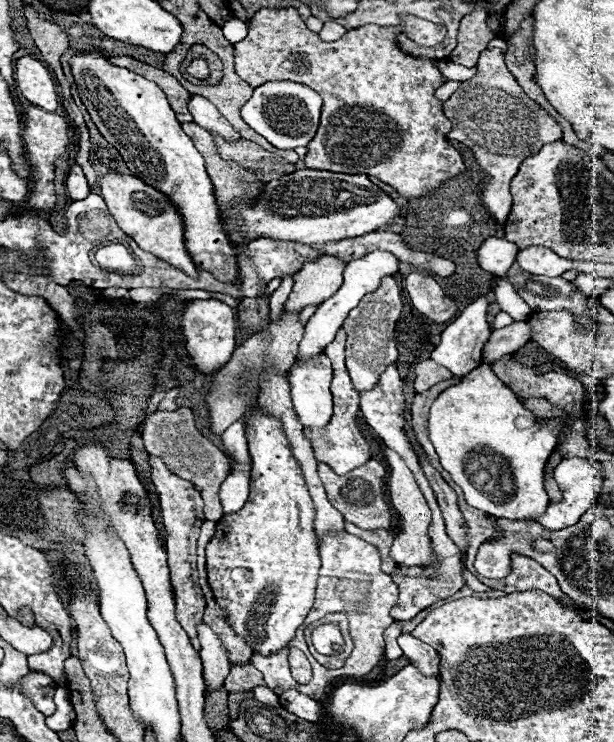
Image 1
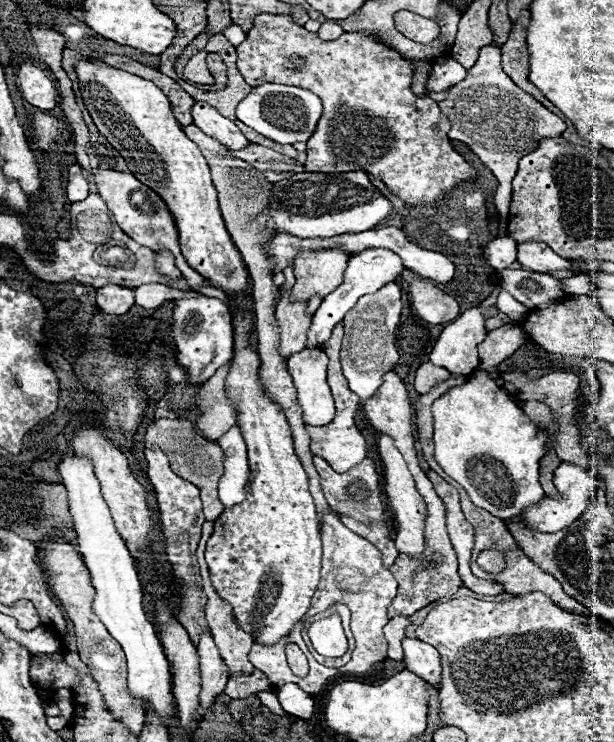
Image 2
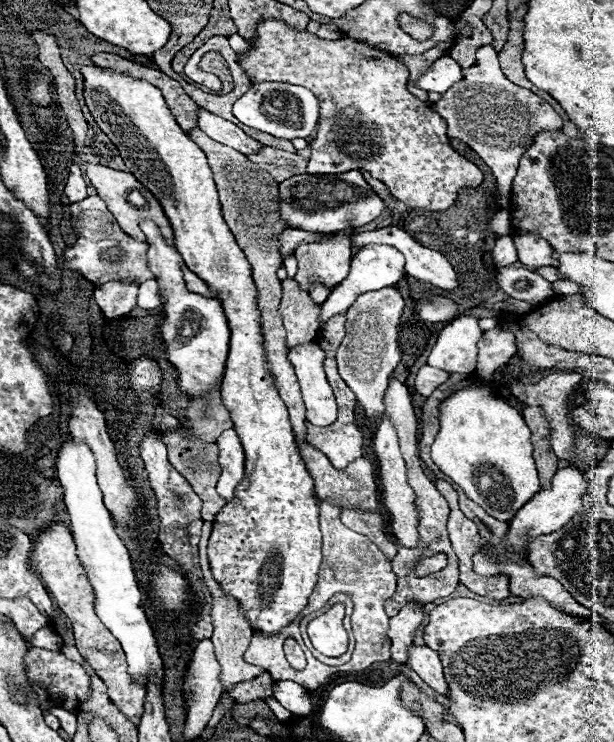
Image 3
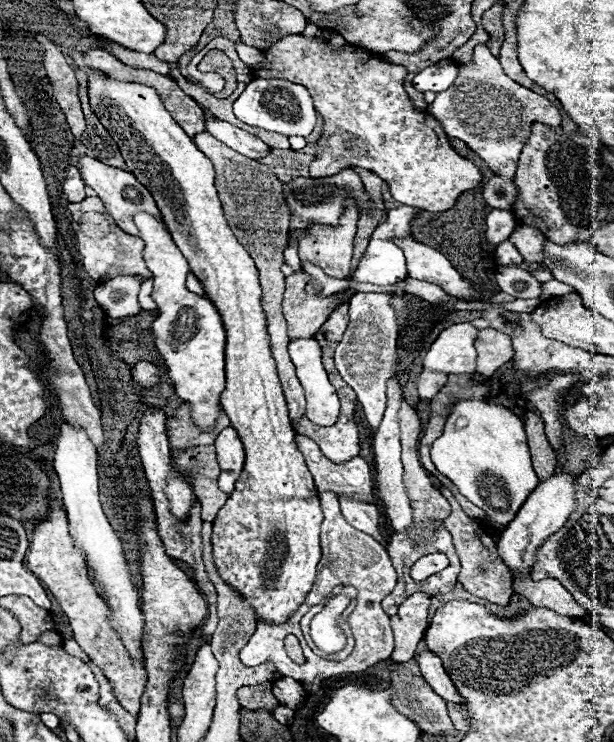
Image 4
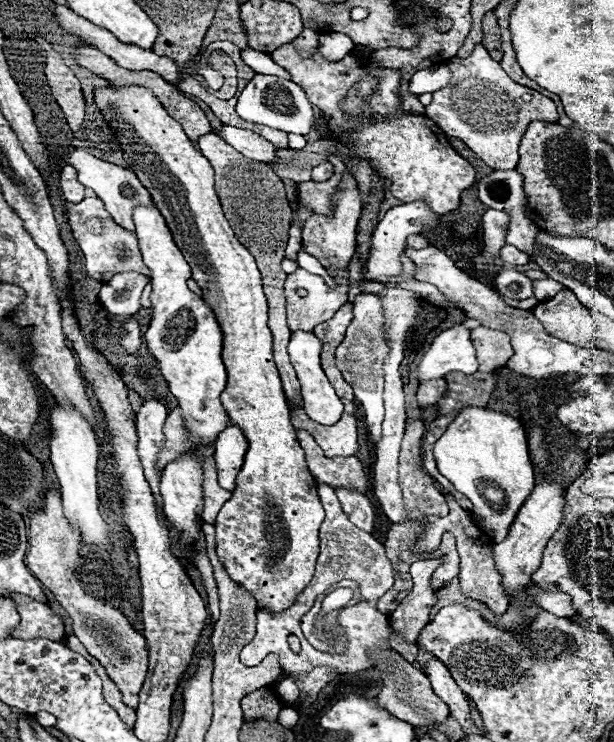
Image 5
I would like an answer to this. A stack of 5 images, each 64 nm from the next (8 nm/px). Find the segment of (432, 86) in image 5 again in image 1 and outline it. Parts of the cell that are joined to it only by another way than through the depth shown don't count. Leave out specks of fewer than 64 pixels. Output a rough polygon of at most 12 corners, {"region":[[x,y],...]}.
{"region":[[438,60],[444,82],[462,82],[474,76],[474,68]]}

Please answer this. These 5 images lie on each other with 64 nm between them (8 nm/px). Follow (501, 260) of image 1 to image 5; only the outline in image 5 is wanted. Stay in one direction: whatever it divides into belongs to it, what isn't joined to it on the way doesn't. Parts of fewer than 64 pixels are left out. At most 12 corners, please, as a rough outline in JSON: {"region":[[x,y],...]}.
{"region":[[510,244],[500,250],[500,258],[512,266],[530,262],[524,252]]}

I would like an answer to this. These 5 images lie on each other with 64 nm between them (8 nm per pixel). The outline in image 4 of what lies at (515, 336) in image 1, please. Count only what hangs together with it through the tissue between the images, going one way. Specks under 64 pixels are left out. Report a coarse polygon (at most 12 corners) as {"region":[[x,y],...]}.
{"region":[[478,330],[478,372],[492,376],[514,356],[510,336]]}

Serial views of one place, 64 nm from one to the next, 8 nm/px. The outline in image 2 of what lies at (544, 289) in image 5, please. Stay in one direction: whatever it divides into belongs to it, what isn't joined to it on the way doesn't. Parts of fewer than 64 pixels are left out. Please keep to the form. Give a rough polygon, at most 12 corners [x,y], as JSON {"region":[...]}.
{"region":[[578,274],[560,280],[566,294],[592,294],[590,276]]}

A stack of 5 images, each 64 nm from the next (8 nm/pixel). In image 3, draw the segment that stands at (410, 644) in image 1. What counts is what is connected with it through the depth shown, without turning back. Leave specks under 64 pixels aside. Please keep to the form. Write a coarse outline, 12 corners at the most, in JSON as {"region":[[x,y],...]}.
{"region":[[412,646],[408,666],[448,696],[438,652],[428,646]]}

